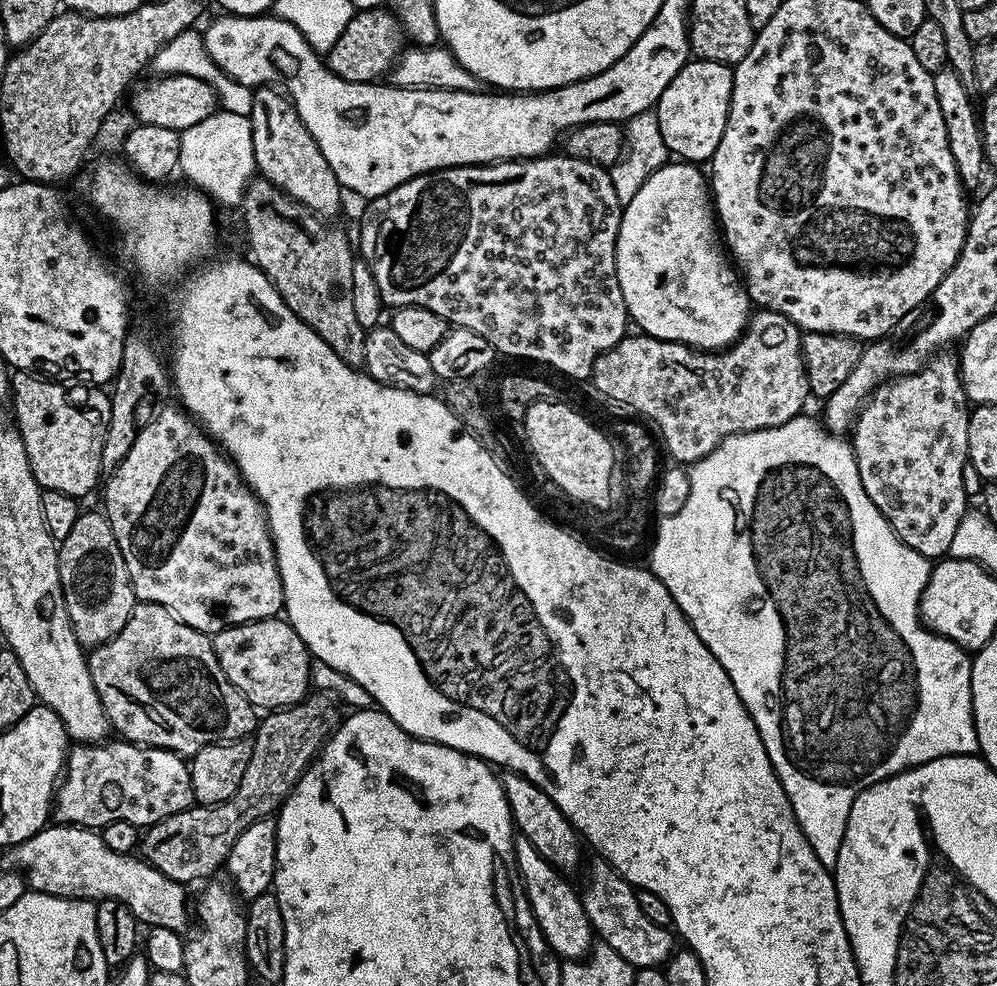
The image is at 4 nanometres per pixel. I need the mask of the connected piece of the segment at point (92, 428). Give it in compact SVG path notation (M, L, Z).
M16 370L11 373L10 401L12 400L12 408L16 411L14 427L26 446L26 458L30 462L30 470L43 491L58 490L62 494L83 498L87 492L95 490L96 483L98 488L102 480L100 467L102 438L106 438L106 426L110 422L108 398L109 393L100 386L78 383L65 386L59 379L45 378L28 370Z

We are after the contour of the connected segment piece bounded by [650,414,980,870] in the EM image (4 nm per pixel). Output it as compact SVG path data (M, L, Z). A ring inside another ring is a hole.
M801 414L795 416L790 422L782 422L782 426L763 428L753 432L735 432L733 436L725 437L717 448L710 450L710 454L706 454L701 460L691 465L687 469L687 474L690 482L690 498L686 498L686 506L682 506L682 510L678 510L678 514L665 516L659 521L660 525L656 528L656 541L652 544L650 571L653 576L658 577L663 582L666 590L670 590L674 602L678 602L678 606L684 611L684 616L694 626L698 638L702 638L702 642L706 642L710 654L714 654L714 658L718 658L718 662L722 662L722 670L726 670L726 674L730 674L730 682L734 682L734 690L738 690L738 698L742 698L750 718L754 718L754 726L758 726L762 746L766 746L766 754L774 766L777 778L782 782L782 790L786 790L786 798L790 798L794 818L798 822L802 834L806 834L806 842L810 842L810 850L814 850L814 854L818 854L818 862L822 862L824 868L835 869L838 862L838 850L842 846L842 838L844 837L844 827L850 818L850 806L854 806L854 798L858 798L858 794L862 790L866 790L894 774L904 772L907 768L917 768L920 764L937 760L943 756L970 756L979 753L978 734L976 727L972 724L972 662L969 653L965 649L959 648L952 640L947 640L945 636L939 636L937 632L924 627L920 618L920 595L926 586L929 574L932 572L929 557L918 554L918 550L906 546L899 540L895 530L889 526L884 515L878 510L878 506L874 506L874 502L870 502L866 490L862 490L862 478L858 474L858 462L856 455L852 453L851 443L843 435L828 431L819 419L811 420L808 414Z

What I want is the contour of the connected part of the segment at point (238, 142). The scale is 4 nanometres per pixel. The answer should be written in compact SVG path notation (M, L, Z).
M189 130L183 133L179 171L185 172L192 179L189 181L207 193L217 205L239 205L244 199L245 191L253 179L254 173L257 171L256 159L252 153L251 131L204 131Z

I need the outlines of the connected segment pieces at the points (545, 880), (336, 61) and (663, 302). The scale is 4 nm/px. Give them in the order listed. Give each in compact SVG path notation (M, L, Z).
M517 835L514 840L516 850L516 871L520 873L520 882L524 885L524 893L528 896L528 905L540 927L544 941L561 961L575 962L585 959L594 947L594 933L590 926L590 918L586 918L586 910L580 901L580 893L568 885L569 877L560 869L546 862L525 836Z
M387 7L357 11L342 35L326 54L328 69L346 82L371 84L387 77L406 47L406 37L396 16Z
M667 162L656 172L650 174L642 184L641 189L630 199L628 204L623 205L620 214L620 229L616 239L616 269L618 270L618 282L622 286L622 298L628 307L628 314L633 325L636 324L641 333L646 336L653 336L659 340L669 340L687 344L689 348L715 352L723 350L733 344L744 332L750 319L750 301L748 289L742 279L741 273L734 267L729 253L722 250L722 240L718 235L718 224L714 219L714 200L710 195L709 185L706 183L706 176L699 172L697 165L692 162Z

